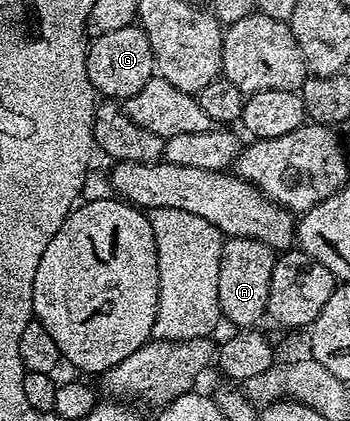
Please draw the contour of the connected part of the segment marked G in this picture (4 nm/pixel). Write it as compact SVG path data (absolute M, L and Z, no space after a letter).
M135 23L120 27L120 31L108 31L108 35L93 38L86 50L86 70L99 98L125 103L132 95L136 95L136 91L140 91L156 73L152 47L142 26Z

